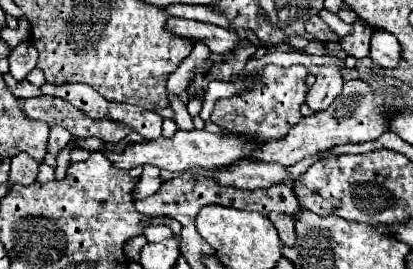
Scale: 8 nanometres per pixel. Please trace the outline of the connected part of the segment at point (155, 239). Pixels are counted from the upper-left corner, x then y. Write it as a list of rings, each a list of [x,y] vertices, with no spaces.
[[[150,225],[148,229],[144,229],[144,237],[150,241],[150,243],[160,243],[168,237],[172,237],[172,229],[168,225]]]

